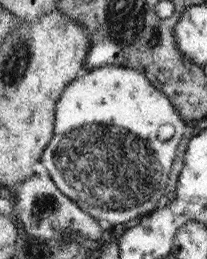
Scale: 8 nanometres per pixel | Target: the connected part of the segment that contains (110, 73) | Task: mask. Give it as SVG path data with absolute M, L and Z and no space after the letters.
M104 65L85 70L63 90L59 104L56 105L55 137L44 149L41 162L60 192L96 221L112 227L136 216L146 216L156 208L158 200L165 196L166 176L170 176L170 166L184 131L184 122L179 112L176 112L175 105L170 104L163 91L142 72L133 68Z

